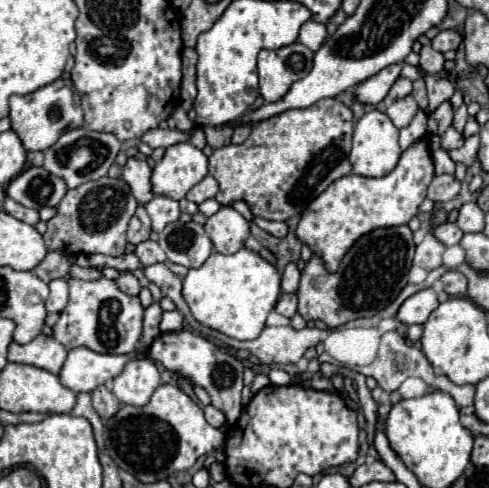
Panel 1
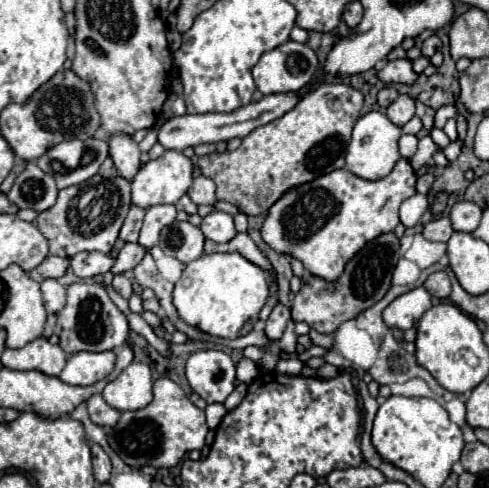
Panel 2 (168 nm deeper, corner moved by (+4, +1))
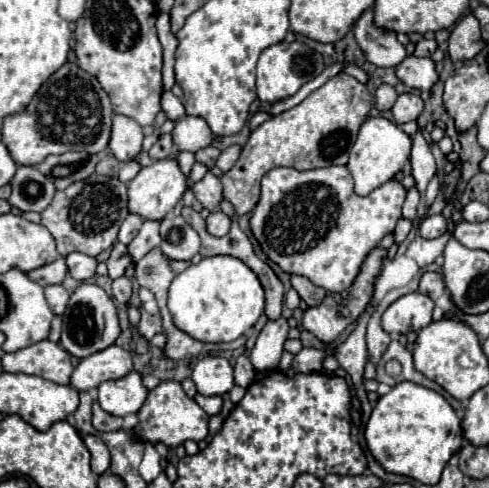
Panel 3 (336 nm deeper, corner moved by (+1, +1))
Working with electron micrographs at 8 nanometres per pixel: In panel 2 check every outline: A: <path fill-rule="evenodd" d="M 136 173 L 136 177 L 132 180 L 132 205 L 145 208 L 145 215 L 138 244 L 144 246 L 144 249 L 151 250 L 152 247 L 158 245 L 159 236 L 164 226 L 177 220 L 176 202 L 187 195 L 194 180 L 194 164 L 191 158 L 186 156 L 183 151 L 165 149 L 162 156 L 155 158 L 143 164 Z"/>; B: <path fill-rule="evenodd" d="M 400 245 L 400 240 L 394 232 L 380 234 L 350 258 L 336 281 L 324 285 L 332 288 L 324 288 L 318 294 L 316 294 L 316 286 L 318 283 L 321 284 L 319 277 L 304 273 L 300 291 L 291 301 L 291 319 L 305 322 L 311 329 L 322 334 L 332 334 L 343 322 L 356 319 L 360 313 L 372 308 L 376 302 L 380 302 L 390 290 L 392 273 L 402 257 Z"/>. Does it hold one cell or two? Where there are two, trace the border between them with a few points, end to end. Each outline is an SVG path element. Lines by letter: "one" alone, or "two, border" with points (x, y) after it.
A: two, border (174, 205), (158, 203), (150, 205), (145, 209)
B: one

